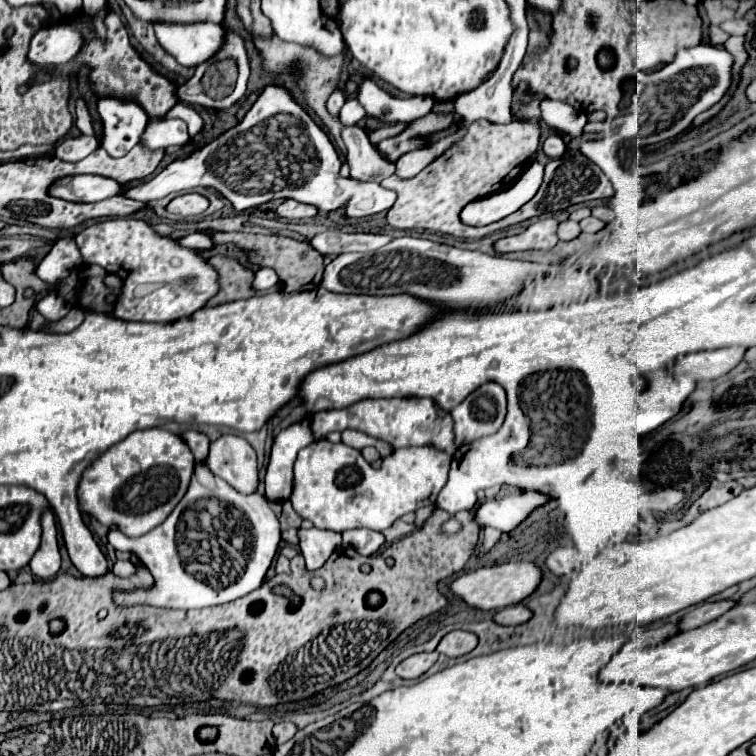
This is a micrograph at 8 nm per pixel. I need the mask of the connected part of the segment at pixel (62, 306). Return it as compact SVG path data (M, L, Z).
M49 291L49 295L45 295L39 303L35 303L35 307L47 321L59 321L69 311L69 305L57 295L53 295L53 291Z

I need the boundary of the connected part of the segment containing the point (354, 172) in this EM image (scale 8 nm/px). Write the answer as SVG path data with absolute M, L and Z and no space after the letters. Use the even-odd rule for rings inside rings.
M345 127L343 141L347 147L345 161L351 167L351 177L357 181L383 181L395 173L395 165L385 161L377 147L369 141L365 129Z

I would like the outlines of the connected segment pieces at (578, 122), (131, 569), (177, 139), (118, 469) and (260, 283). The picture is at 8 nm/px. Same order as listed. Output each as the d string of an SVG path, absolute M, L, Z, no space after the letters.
M543 99L541 101L541 119L549 127L555 127L561 133L571 135L573 139L581 137L583 127L587 123L587 115L575 111L569 103L557 99Z
M117 560L111 571L118 577L128 578L136 572L135 565L131 561Z
M180 119L159 121L159 123L149 123L141 143L147 147L171 147L171 145L187 145L189 143L189 133L187 125Z
M161 427L133 431L83 471L77 489L79 509L107 529L119 529L129 537L139 537L161 525L183 499L193 467L193 455L179 435Z
M266 267L260 268L255 273L255 279L253 279L253 289L255 289L255 291L267 291L267 289L276 285L278 280L278 276L273 269Z

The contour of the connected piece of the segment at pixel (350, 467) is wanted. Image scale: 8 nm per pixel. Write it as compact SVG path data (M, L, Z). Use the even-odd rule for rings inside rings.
M313 441L299 451L295 461L291 503L303 519L309 519L319 529L337 533L349 529L385 531L399 517L437 501L439 491L449 479L451 459L449 453L435 447L403 447L385 457L381 469L375 469L357 449L345 443Z

